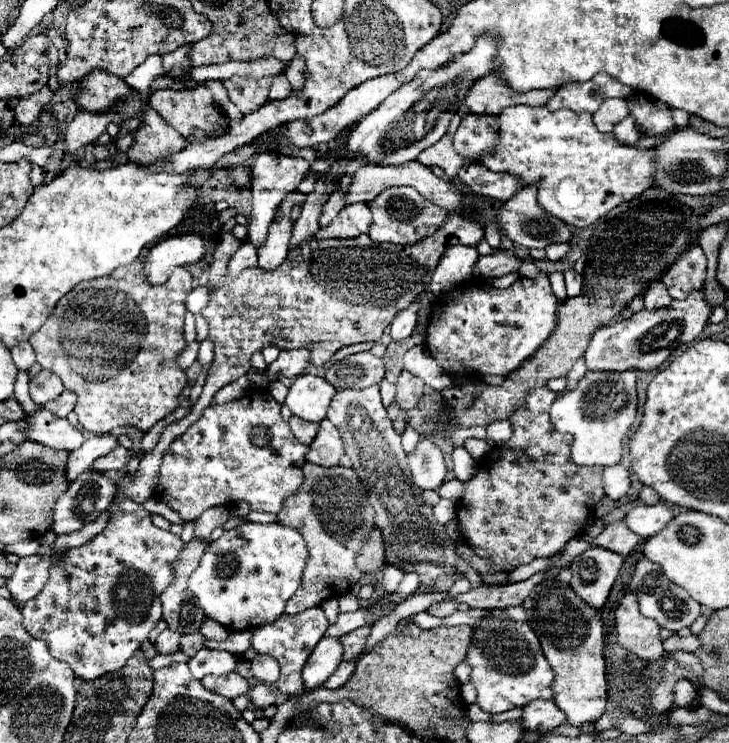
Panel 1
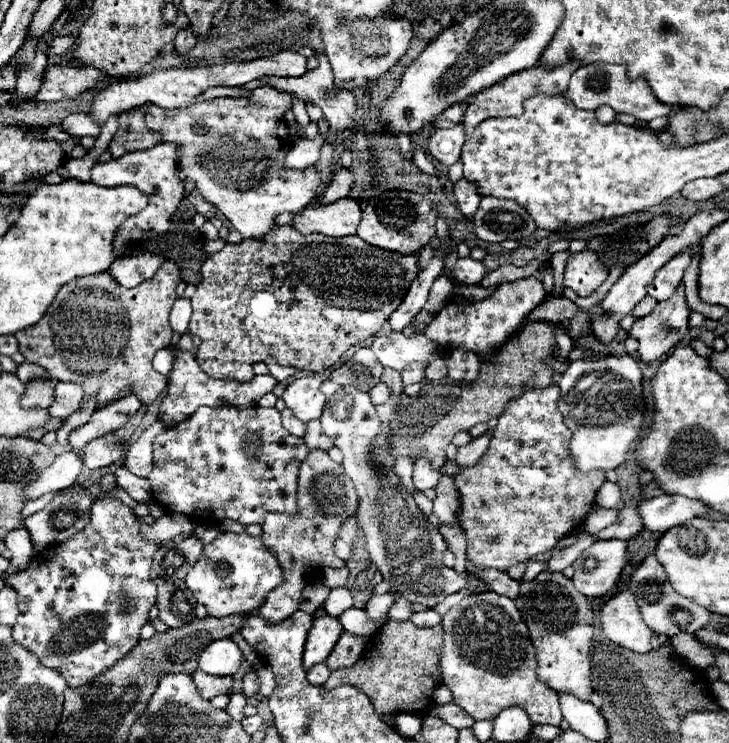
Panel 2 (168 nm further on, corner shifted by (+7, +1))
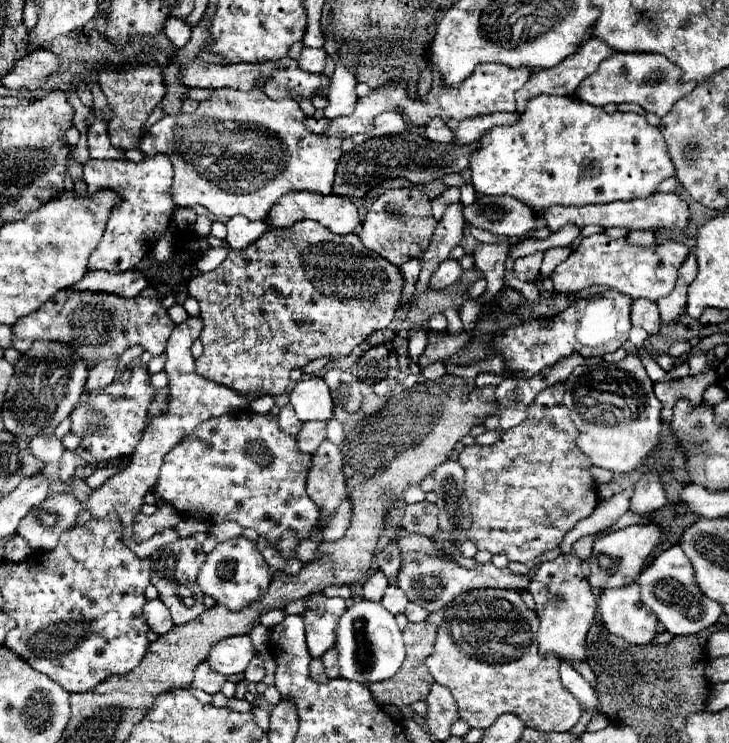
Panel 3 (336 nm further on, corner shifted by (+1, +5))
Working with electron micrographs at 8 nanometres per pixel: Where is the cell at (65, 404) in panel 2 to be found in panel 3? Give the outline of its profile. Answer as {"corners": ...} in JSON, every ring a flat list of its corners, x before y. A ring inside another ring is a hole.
{"corners":[[109,358,109,360,101,360,91,368,91,374,87,378,87,390,95,390,95,388,103,388,109,386,115,380,115,372,119,366,119,358]]}

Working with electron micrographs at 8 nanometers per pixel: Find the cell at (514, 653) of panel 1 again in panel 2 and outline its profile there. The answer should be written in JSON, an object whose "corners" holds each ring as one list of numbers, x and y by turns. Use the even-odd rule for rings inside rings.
{"corners":[[493,590,473,594,445,614,443,630,443,684,453,692,453,702,467,714,471,714,475,720,493,720,505,708,521,706,527,710,533,724,561,724,563,716,559,696,535,674,535,648,511,598]]}

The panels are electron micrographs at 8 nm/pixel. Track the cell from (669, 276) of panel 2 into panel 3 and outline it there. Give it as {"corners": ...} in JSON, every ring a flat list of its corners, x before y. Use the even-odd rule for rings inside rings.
{"corners":[[595,234,581,240,577,250,573,250,571,256,553,270,551,280,557,292,579,292,593,284,605,284,619,290,621,294,631,296,633,300,647,298,655,302,673,290,677,270,681,268,687,254,689,248,679,242,663,242,649,248,641,248,629,244,625,238,613,240,607,234]]}

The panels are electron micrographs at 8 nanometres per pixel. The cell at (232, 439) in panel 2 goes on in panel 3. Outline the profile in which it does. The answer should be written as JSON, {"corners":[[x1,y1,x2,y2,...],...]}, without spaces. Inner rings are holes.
{"corners":[[235,412,223,414,211,420,201,422,195,432,175,444,163,458,163,466,153,486,153,492,171,504,183,518,199,518,209,524,217,524,223,520,233,520,243,528,253,528,261,538,269,544,277,546,283,532,293,528,297,536,309,538,313,528,317,526,319,512,313,500,309,500,305,492,307,470,311,468,311,456,301,454,297,450,295,438,281,432,277,418,271,414,255,414,255,412]]}

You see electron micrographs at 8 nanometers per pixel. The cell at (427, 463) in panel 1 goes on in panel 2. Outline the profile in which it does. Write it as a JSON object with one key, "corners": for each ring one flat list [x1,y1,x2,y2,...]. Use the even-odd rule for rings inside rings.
{"corners":[[417,458,415,460,415,470,413,470,413,484,417,490,427,490,427,488,435,488,437,482,441,478,441,472,431,468,429,460]]}

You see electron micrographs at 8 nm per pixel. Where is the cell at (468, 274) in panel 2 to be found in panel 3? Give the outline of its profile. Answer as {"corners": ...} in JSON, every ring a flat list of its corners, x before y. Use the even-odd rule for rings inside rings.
{"corners":[[445,260,429,278,427,288,429,290,443,290,443,288,451,286,461,276,461,272,463,272,463,268,459,266,457,260]]}

